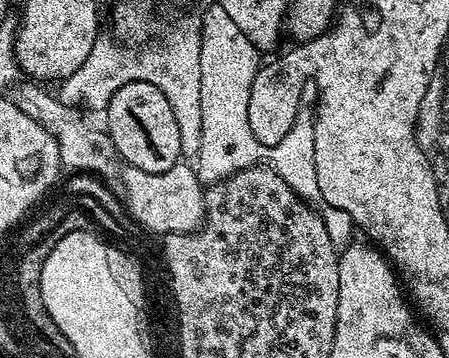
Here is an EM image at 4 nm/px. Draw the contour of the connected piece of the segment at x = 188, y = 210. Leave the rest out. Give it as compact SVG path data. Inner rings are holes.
M178 162L171 166L171 170L163 170L159 174L147 174L147 170L138 168L122 167L119 172L119 181L125 187L123 191L123 203L129 210L133 221L141 225L146 232L156 234L161 238L171 232L196 232L205 222L205 188L196 171L188 163Z

